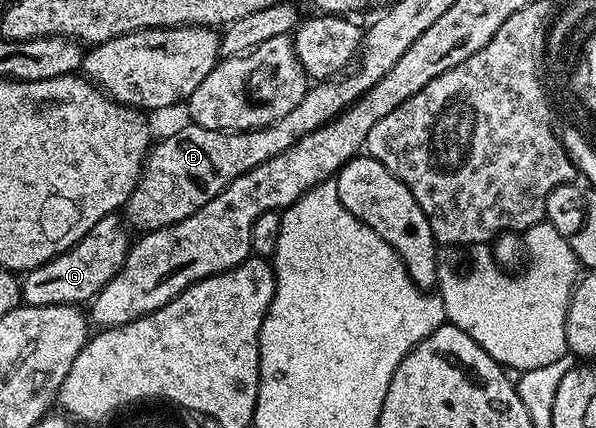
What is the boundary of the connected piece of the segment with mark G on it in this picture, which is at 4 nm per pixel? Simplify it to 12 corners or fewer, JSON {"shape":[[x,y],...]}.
{"shape":[[105,215],[67,251],[30,269],[29,305],[92,301],[131,247]]}

